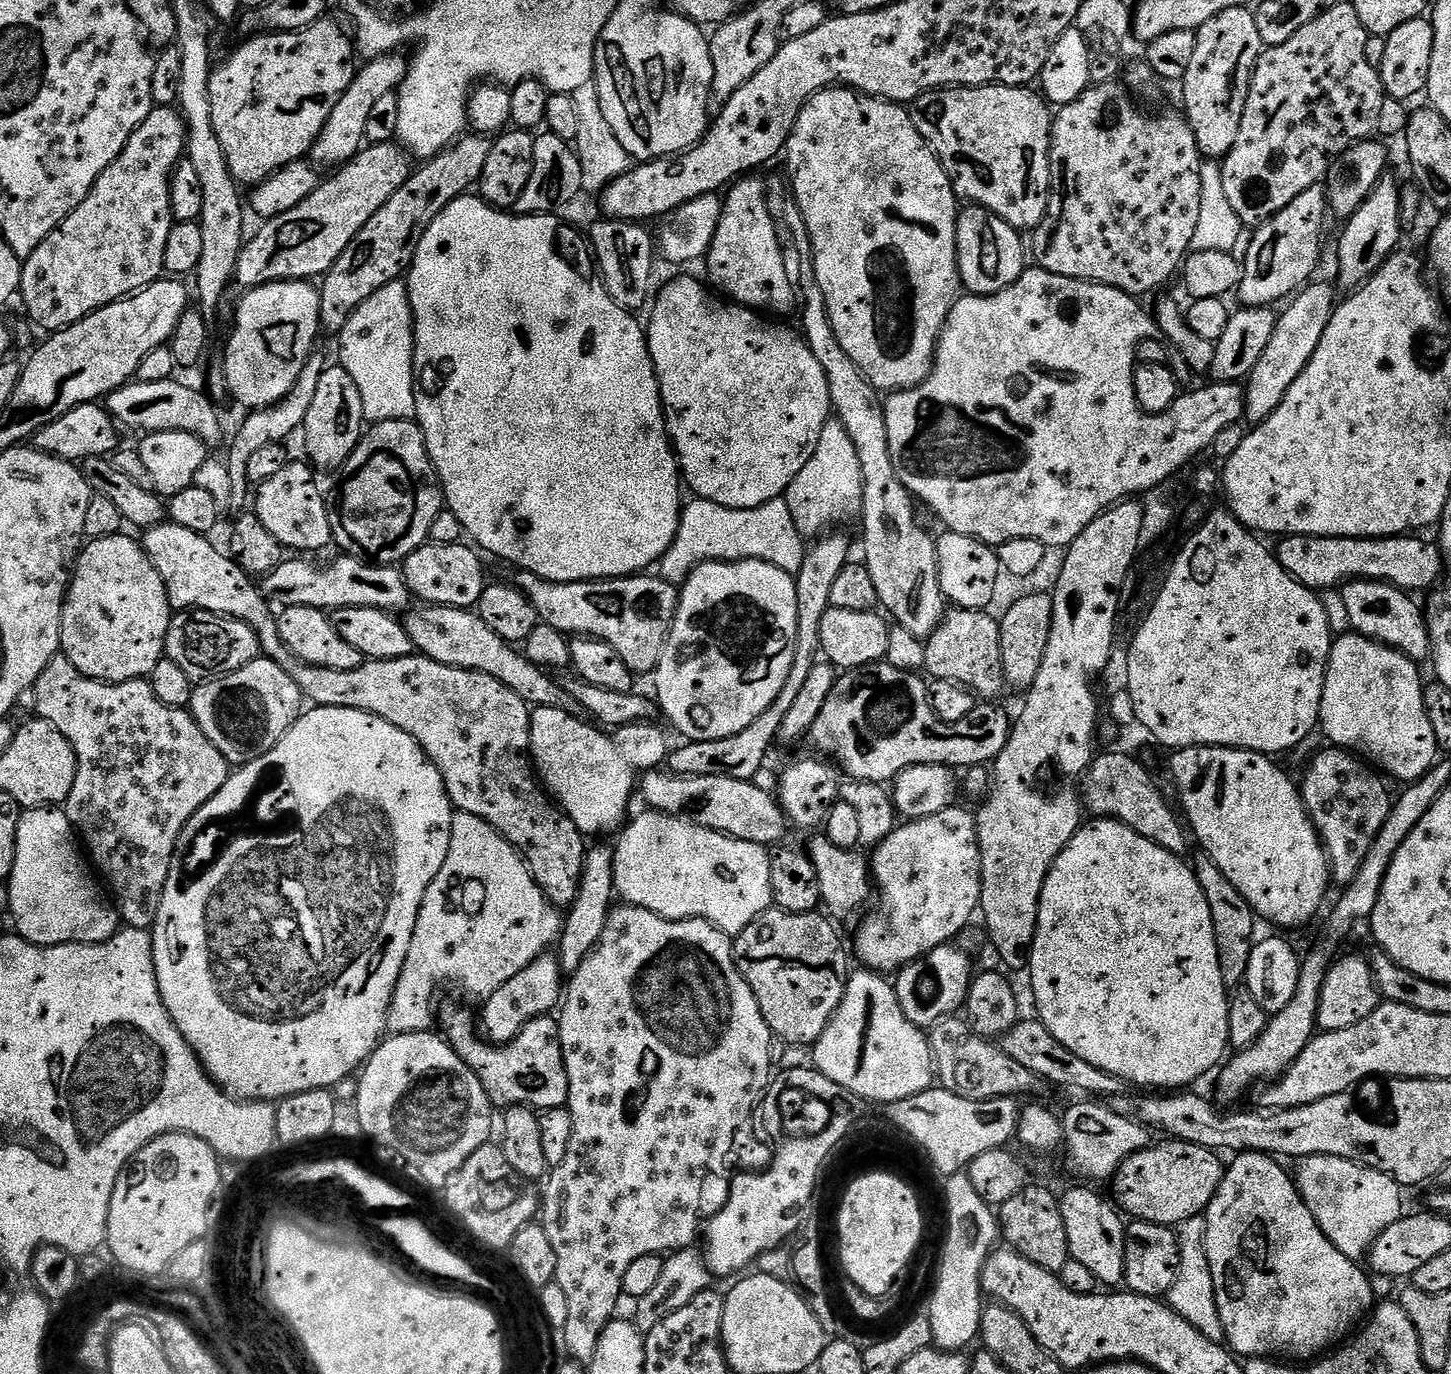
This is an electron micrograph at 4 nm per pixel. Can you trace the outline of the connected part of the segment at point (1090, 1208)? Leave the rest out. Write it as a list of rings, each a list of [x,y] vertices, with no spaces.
[[[1072,1188],[1062,1196],[1060,1213],[1068,1229],[1068,1254],[1094,1274],[1101,1284],[1116,1286],[1124,1278],[1124,1229],[1121,1213],[1096,1192],[1088,1188]]]

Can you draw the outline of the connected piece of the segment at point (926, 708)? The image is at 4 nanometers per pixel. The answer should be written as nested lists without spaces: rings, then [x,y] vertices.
[[[886,662],[867,664],[845,671],[826,698],[826,706],[818,714],[810,733],[813,740],[842,769],[845,777],[887,785],[907,768],[923,764],[941,764],[953,770],[967,770],[980,765],[991,765],[996,755],[1004,749],[1010,731],[1010,716],[992,702],[981,703],[962,722],[946,722],[934,714],[928,697],[930,684],[923,675],[898,670]]]

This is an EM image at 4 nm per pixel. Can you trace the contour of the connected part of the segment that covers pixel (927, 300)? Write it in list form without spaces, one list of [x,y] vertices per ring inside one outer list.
[[[847,86],[823,88],[808,99],[808,105],[798,114],[792,136],[788,139],[787,156],[788,172],[792,175],[790,192],[795,196],[796,204],[802,210],[808,227],[816,281],[826,298],[828,317],[842,350],[846,350],[846,354],[854,358],[858,370],[862,370],[865,378],[881,393],[891,394],[905,388],[916,388],[932,374],[936,345],[940,343],[940,331],[944,329],[946,318],[962,288],[960,268],[956,264],[958,197],[946,170],[940,165],[940,159],[924,141],[922,134],[918,134],[911,111],[905,105],[893,104],[892,101],[881,100],[878,96],[866,96]]]

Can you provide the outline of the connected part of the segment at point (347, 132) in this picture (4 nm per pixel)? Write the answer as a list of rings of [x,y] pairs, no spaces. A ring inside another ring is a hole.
[[[395,51],[389,52],[386,56],[373,56],[357,67],[350,86],[342,94],[338,106],[330,110],[330,118],[326,118],[326,126],[322,126],[318,138],[312,143],[310,156],[317,165],[325,164],[326,167],[335,169],[337,166],[347,164],[360,153],[361,148],[365,147],[364,135],[370,110],[382,99],[382,94],[396,92],[408,73],[409,57],[400,55],[404,54]]]

